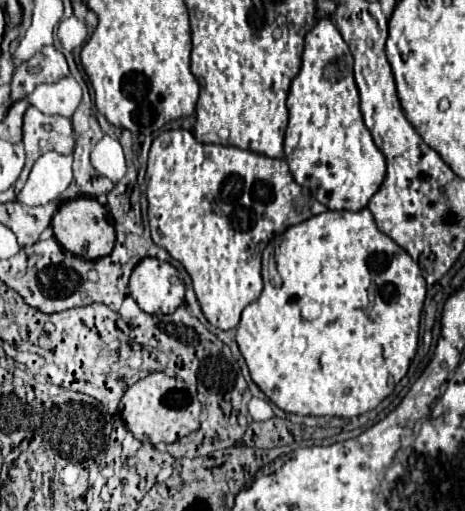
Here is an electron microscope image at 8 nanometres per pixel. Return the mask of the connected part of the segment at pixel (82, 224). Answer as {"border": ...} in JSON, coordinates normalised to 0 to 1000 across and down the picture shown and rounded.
{"border":[[[161,387],[161,391],[131,399],[131,407],[123,411],[123,419],[110,431],[110,442],[114,442],[123,474],[144,493],[153,493],[170,505],[183,505],[183,509],[222,505],[222,501],[239,497],[239,489],[247,481],[243,434],[234,427],[226,403],[217,403],[204,387]]]}

